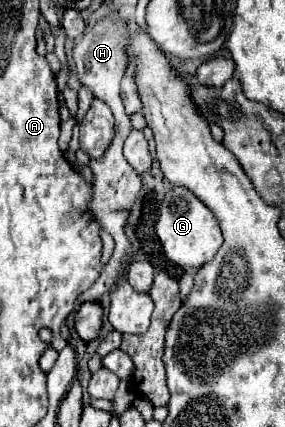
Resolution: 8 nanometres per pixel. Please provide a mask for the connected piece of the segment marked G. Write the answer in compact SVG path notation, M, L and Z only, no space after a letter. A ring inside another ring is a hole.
M174 186L170 192L164 194L156 234L164 246L166 256L182 268L200 268L202 264L210 262L222 246L222 232L214 212L204 202L200 202L188 188L182 186Z

